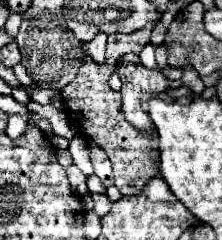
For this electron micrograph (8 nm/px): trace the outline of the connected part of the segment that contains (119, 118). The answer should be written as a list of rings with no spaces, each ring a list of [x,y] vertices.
[[[148,24],[148,28],[142,28],[140,32],[108,36],[108,48],[106,48],[108,60],[104,64],[96,64],[86,54],[86,42],[82,42],[80,48],[84,52],[84,60],[78,68],[78,74],[68,86],[64,86],[60,90],[64,104],[66,104],[66,114],[70,114],[72,126],[76,130],[84,130],[84,134],[88,138],[92,138],[96,142],[96,146],[108,154],[112,168],[114,168],[114,180],[116,180],[114,184],[124,196],[138,194],[144,188],[144,184],[158,174],[154,158],[152,158],[152,150],[156,148],[156,142],[150,140],[148,136],[142,136],[126,122],[126,118],[122,116],[122,110],[120,110],[120,104],[122,104],[120,94],[108,86],[108,80],[112,76],[116,60],[126,52],[140,52],[142,46],[150,40],[150,32],[154,30],[154,26],[156,24]]]

